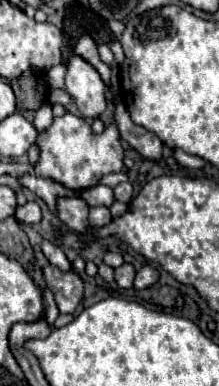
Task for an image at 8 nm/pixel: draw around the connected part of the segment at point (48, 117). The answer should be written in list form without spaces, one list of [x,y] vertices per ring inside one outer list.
[[[44,103],[44,105],[36,111],[34,127],[36,127],[38,131],[44,131],[44,129],[48,129],[48,127],[52,125],[52,119],[54,119],[54,115],[52,115],[52,109],[50,109],[50,103]]]

